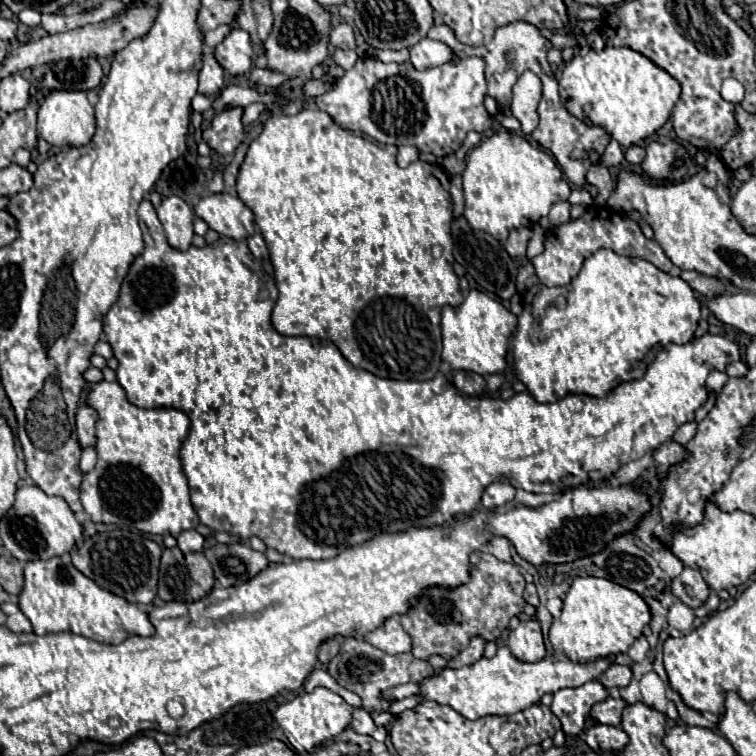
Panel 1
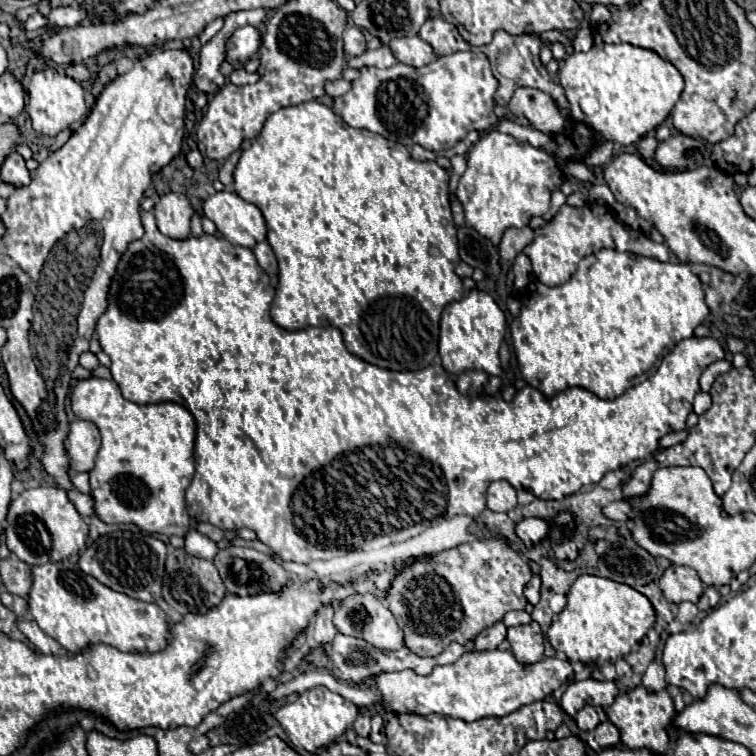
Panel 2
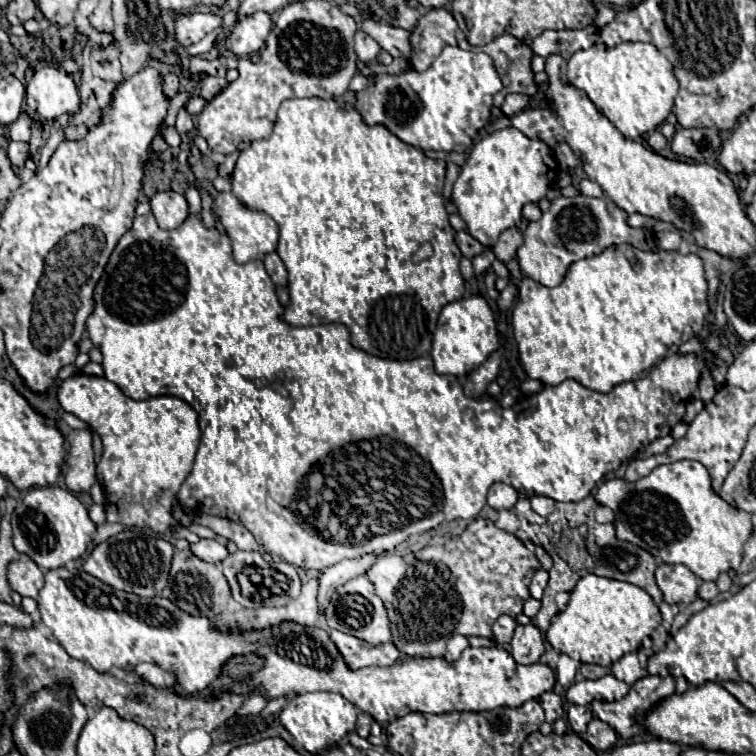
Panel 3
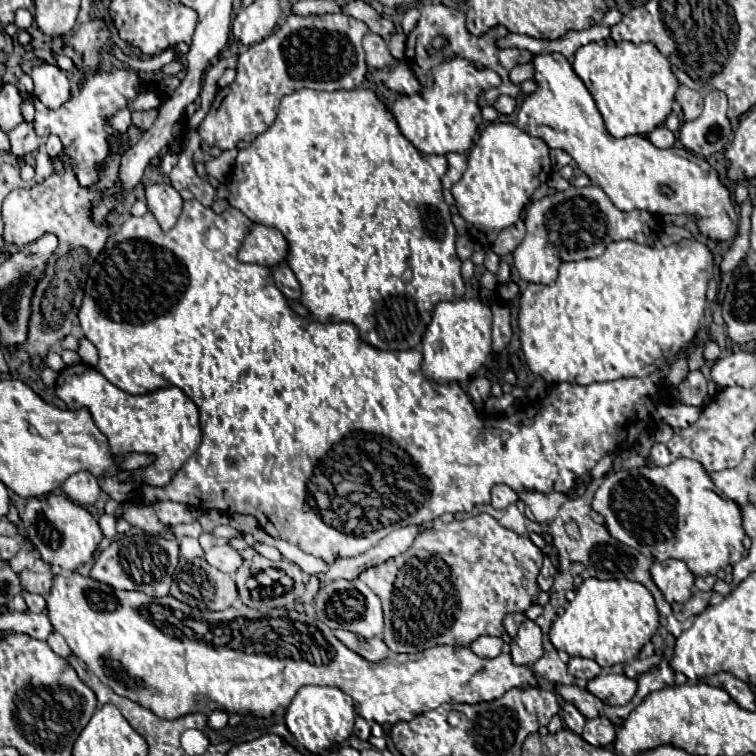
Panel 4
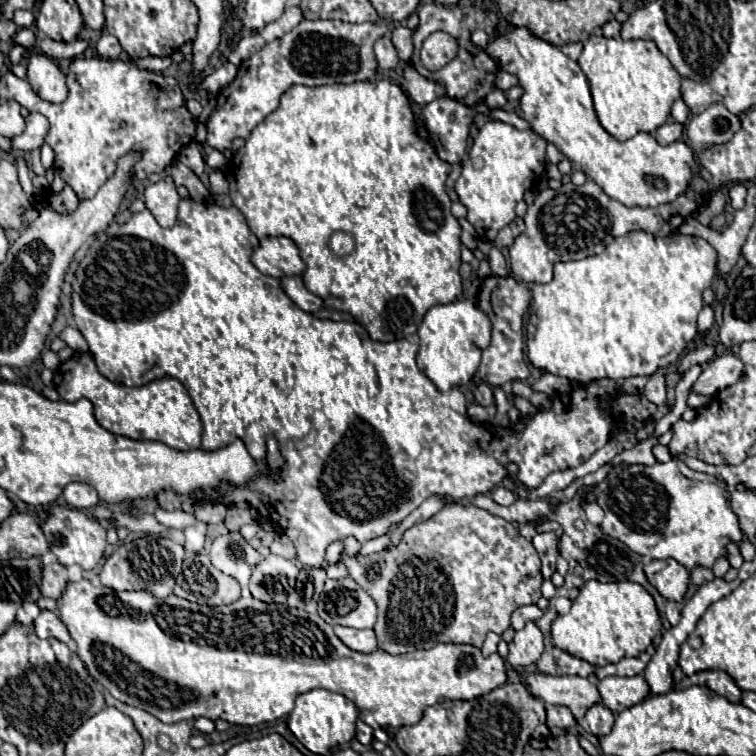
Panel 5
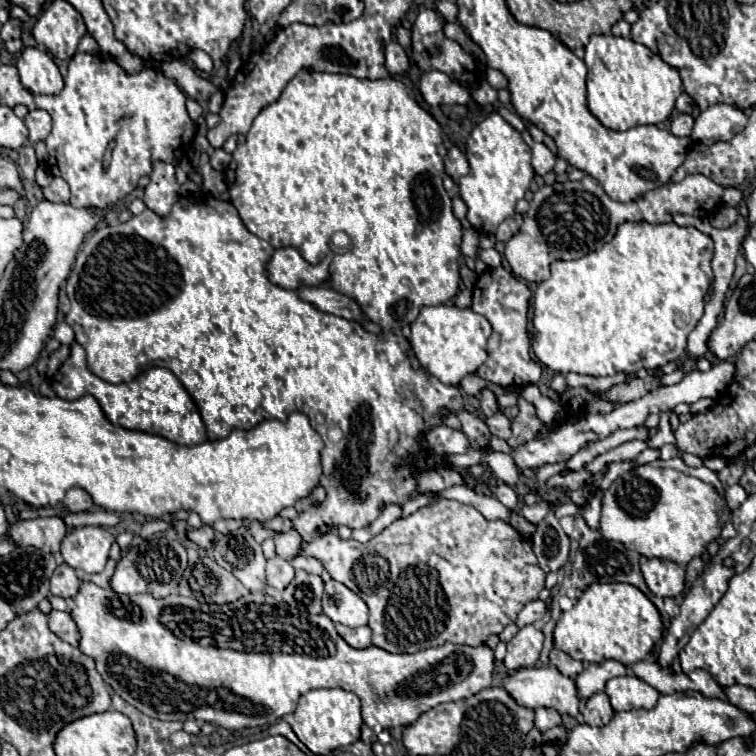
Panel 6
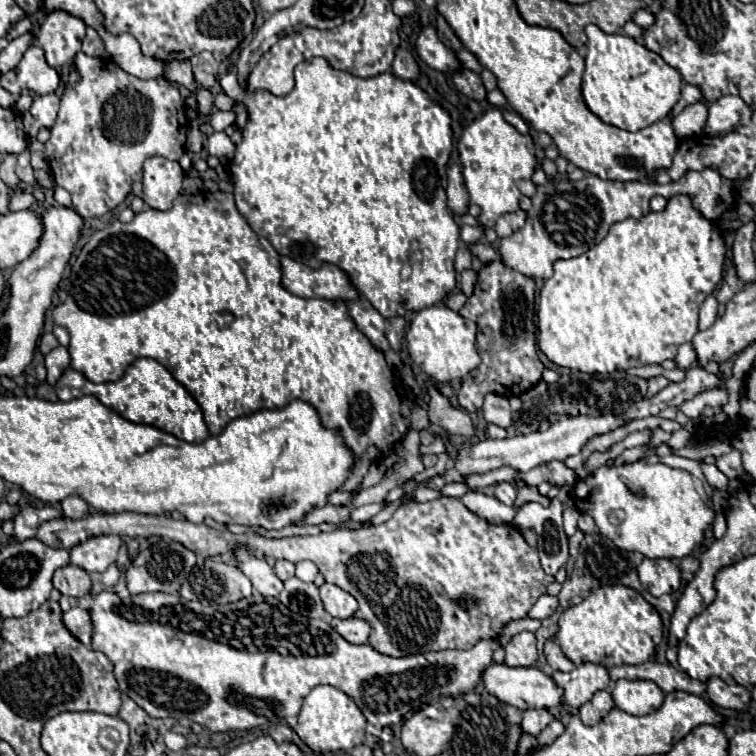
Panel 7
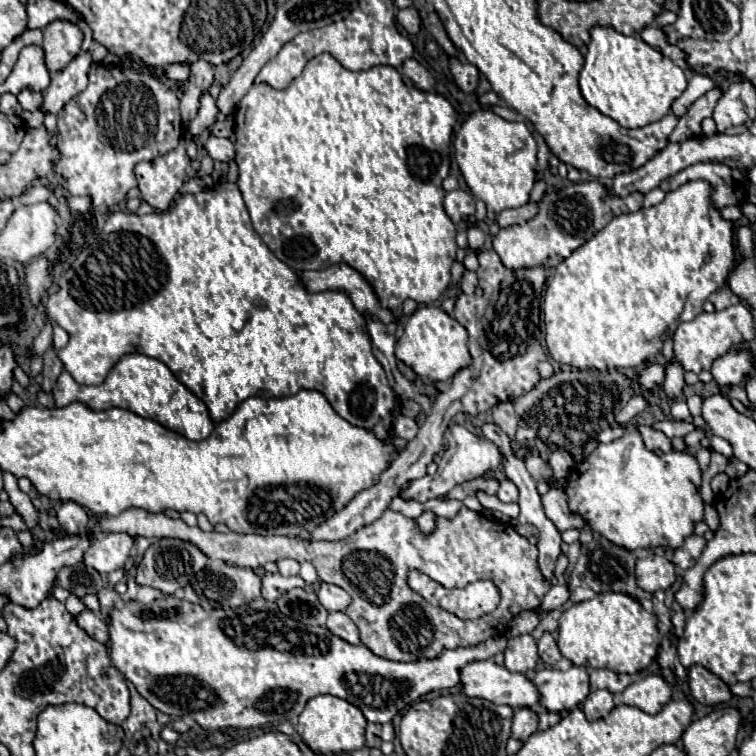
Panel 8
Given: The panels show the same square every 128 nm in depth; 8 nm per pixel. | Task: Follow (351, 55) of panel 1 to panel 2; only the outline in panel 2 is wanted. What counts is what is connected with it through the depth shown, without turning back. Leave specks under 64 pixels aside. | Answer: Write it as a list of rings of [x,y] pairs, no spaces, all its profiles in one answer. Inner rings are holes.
[[[378,48],[378,50],[368,50],[362,56],[350,58],[348,66],[352,68],[362,68],[362,66],[376,66],[376,68],[390,68],[396,64],[396,58],[388,48]]]

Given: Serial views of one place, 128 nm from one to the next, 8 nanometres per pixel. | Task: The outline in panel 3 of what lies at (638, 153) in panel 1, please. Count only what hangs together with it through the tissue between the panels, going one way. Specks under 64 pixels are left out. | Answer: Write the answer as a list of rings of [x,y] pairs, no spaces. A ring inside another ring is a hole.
[[[652,130],[648,136],[646,136],[646,144],[656,150],[656,152],[662,152],[666,146],[668,146],[668,140],[664,138],[664,134],[660,130]]]

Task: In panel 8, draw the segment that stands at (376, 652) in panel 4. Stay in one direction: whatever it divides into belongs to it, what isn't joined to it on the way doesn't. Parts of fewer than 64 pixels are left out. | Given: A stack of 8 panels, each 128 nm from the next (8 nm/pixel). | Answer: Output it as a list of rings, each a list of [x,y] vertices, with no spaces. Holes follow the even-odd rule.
[[[330,612],[330,614],[328,614],[328,620],[326,620],[326,628],[328,628],[334,636],[346,640],[348,644],[360,644],[356,626],[352,624],[352,620],[350,620],[344,612]]]

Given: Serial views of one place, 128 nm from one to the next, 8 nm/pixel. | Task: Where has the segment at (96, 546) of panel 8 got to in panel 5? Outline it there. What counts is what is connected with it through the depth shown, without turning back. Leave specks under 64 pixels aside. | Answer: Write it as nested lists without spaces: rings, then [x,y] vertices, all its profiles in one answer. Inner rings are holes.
[[[50,506],[48,512],[50,512],[50,518],[44,520],[42,528],[48,538],[50,552],[58,558],[58,562],[64,566],[80,564],[84,570],[96,568],[104,556],[106,546],[108,546],[106,530],[100,526],[100,522],[82,514],[80,510],[70,510],[64,506]]]

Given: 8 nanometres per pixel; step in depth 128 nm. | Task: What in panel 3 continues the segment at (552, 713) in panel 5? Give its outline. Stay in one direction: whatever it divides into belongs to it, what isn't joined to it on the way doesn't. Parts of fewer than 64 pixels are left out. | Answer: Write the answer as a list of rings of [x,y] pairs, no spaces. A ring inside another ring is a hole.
[[[572,704],[568,708],[568,726],[576,732],[576,734],[584,734],[584,728],[588,726],[588,722],[592,720],[592,712],[588,706],[576,706]]]

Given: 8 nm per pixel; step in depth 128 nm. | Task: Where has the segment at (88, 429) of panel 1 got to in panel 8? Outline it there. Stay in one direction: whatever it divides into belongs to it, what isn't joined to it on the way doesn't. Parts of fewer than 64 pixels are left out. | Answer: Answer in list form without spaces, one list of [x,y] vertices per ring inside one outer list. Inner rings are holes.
[[[64,502],[56,516],[58,516],[60,528],[66,534],[70,534],[70,536],[82,534],[86,530],[86,526],[88,526],[88,514],[86,514],[86,510],[80,504],[76,504],[76,502]]]

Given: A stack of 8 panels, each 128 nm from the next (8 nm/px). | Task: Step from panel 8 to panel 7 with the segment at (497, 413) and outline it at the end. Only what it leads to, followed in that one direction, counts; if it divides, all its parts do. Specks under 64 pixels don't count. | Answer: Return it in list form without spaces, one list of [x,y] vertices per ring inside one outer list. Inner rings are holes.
[[[488,394],[484,400],[484,406],[482,406],[482,412],[484,412],[486,422],[492,422],[492,424],[502,426],[502,428],[512,426],[512,410],[510,410],[506,396]]]

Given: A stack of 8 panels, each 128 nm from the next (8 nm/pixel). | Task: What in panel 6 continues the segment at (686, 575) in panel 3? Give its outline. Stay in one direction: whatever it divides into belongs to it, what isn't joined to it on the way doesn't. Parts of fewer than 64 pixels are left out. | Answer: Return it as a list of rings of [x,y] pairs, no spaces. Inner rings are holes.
[[[650,558],[642,564],[644,580],[654,596],[676,598],[684,590],[686,568],[664,558]]]

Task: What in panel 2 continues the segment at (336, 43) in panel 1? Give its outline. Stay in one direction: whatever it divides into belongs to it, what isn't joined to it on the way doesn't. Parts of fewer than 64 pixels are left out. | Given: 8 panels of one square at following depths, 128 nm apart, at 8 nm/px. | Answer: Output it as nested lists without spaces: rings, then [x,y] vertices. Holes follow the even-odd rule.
[[[350,26],[344,30],[344,50],[348,56],[360,56],[366,52],[366,38],[360,28]]]

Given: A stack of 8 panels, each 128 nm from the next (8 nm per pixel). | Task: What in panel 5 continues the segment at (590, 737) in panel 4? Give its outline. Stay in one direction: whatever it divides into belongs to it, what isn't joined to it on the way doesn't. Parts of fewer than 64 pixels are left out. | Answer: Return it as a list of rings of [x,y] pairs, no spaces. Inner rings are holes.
[[[594,704],[582,718],[584,730],[594,736],[606,736],[612,730],[612,724],[614,724],[614,714],[604,704]]]

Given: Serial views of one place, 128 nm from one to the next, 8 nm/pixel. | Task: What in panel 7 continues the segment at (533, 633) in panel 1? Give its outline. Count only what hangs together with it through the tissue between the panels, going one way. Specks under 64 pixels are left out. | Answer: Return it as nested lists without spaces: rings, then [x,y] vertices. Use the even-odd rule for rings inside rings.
[[[532,632],[516,634],[506,646],[506,666],[534,666],[536,664],[536,638]]]

